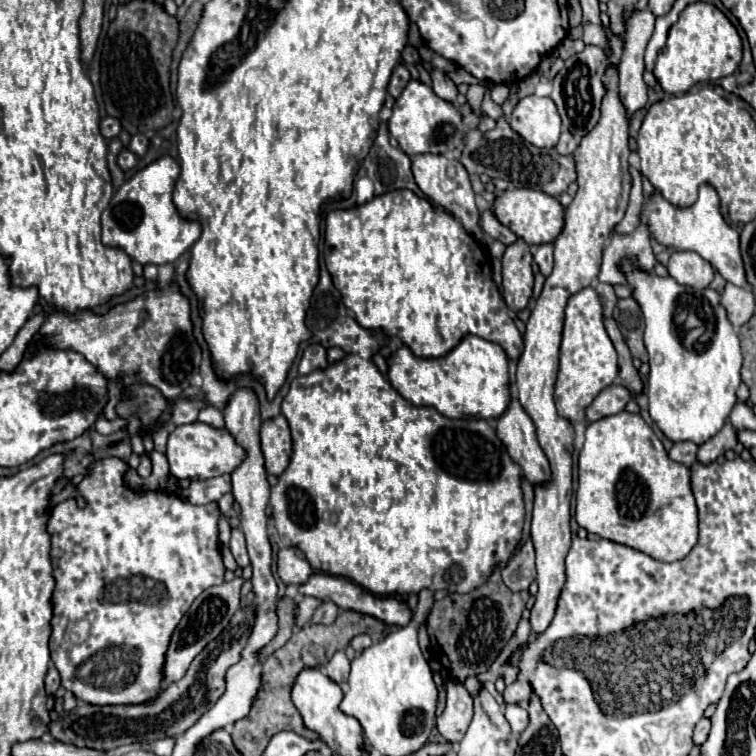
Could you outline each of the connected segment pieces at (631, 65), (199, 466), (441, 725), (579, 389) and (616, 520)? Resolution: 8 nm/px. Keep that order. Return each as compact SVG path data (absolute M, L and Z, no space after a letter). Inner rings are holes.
M636 11L628 19L624 35L624 55L618 65L618 95L626 107L626 115L632 117L648 101L648 87L642 79L644 73L644 49L654 31L652 11Z
M190 423L176 427L168 437L166 451L170 473L178 479L208 479L222 473L232 473L244 459L244 449L236 445L232 435L224 429L218 431L206 423Z
M456 679L448 681L446 687L446 709L444 713L436 719L436 727L440 735L450 741L450 743L460 743L462 737L466 735L466 729L472 721L474 707L472 707L472 697L464 689L462 683L456 683Z
M586 287L580 293L572 295L566 307L566 321L560 347L560 371L556 379L556 409L562 417L570 421L582 421L584 409L592 399L614 383L618 377L618 355L604 327L604 307L598 291Z
M620 411L586 427L586 441L578 457L578 491L576 491L576 521L588 533L602 539L628 545L652 559L672 563L684 559L698 543L698 507L692 493L692 469L672 461L650 429L636 413Z

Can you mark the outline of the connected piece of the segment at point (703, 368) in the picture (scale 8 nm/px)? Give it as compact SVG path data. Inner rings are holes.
M632 257L620 261L620 271L646 321L644 345L650 355L646 393L650 417L670 441L694 441L702 445L722 429L730 409L736 405L736 389L740 385L740 339L726 317L720 293L710 287L682 287L670 275L658 277L656 273L646 273Z

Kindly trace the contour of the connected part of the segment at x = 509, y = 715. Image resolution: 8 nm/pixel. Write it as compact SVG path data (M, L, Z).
M506 705L506 719L512 725L514 733L522 733L528 725L528 713L526 709L522 709L520 705Z

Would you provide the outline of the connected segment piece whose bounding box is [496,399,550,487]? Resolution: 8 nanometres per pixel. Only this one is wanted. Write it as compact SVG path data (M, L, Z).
M516 399L498 419L496 433L532 487L550 483L550 463L536 439L534 423Z

